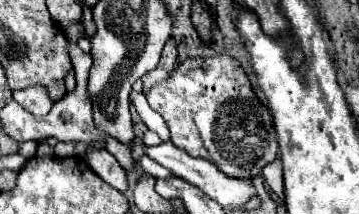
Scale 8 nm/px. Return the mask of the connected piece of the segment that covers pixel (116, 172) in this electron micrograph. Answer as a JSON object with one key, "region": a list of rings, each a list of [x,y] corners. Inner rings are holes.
{"region":[[[95,150],[85,156],[87,166],[109,186],[113,186],[119,192],[125,192],[127,180],[125,180],[125,170],[119,166],[117,158],[113,158],[107,150]]]}

